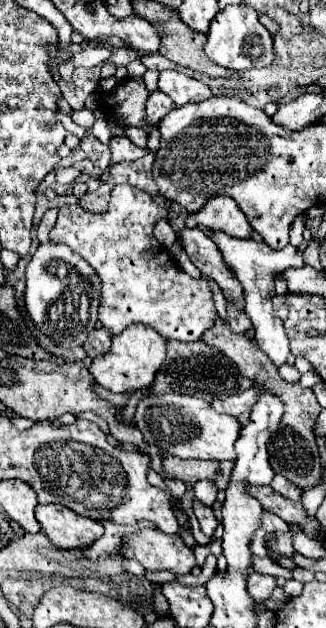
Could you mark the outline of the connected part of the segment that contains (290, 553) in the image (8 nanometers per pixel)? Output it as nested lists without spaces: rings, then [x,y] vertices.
[[[280,531],[272,535],[272,541],[268,545],[268,557],[272,557],[272,561],[280,563],[282,557],[292,559],[296,553],[294,543],[292,543],[292,531]]]

